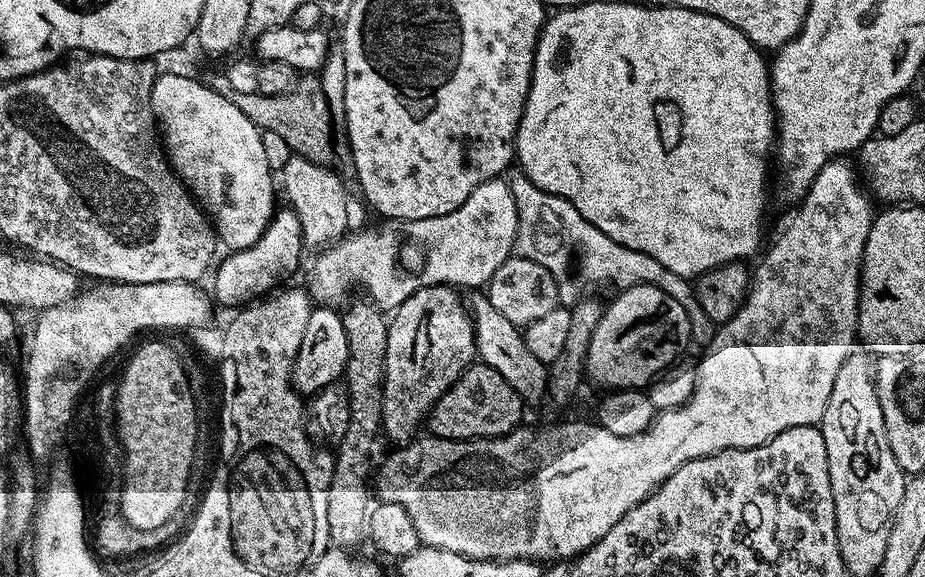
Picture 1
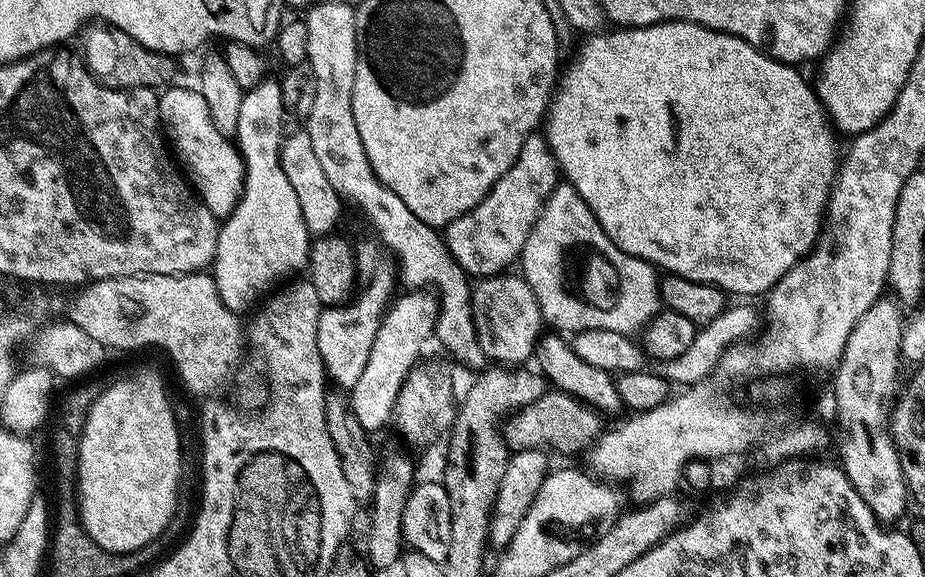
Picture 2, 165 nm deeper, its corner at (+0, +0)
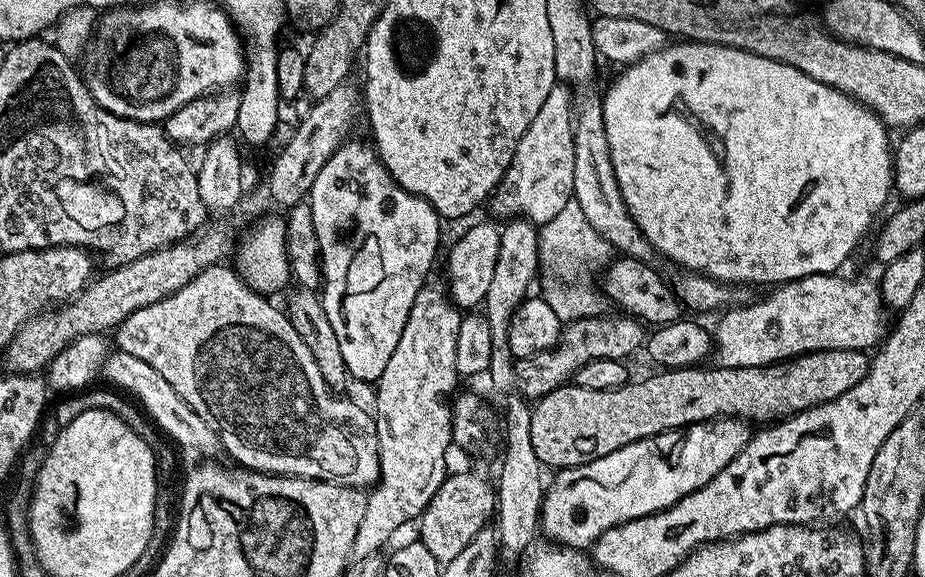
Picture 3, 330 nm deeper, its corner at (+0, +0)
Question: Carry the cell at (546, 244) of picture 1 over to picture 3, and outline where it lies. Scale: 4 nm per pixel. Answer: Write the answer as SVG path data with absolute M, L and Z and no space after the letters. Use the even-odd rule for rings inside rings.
M576 200L566 202L566 206L550 222L539 225L540 241L538 254L540 268L538 288L542 299L558 314L561 322L571 322L605 315L606 297L598 281L602 273L614 259L612 244L593 226Z

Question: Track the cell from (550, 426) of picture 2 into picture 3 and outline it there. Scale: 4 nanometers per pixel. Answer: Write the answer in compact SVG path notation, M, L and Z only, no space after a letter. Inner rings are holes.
M864 350L807 352L795 360L767 368L697 366L656 370L645 380L633 379L614 390L582 390L574 382L535 401L530 418L530 440L545 469L577 468L594 458L614 454L630 442L675 428L735 416L745 422L779 422L815 404L825 404L866 378L870 356Z

